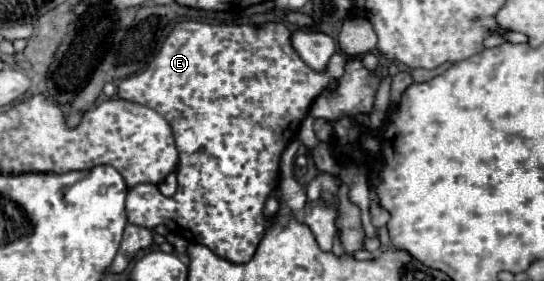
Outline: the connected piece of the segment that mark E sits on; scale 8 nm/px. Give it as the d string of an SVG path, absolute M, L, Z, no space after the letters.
M181 21L173 27L173 31L169 33L169 37L163 41L161 51L157 53L157 57L149 63L149 67L133 77L127 77L119 83L117 95L125 101L131 103L139 103L145 107L155 109L161 117L165 117L165 121L171 125L177 149L179 149L179 177L177 177L177 193L173 197L165 197L157 185L135 185L129 193L127 193L127 217L129 223L133 225L141 225L147 229L155 229L157 225L165 225L173 235L189 241L189 243L201 243L207 245L213 253L217 253L219 257L233 261L233 263L247 263L253 253L257 251L257 245L267 229L267 221L263 217L263 207L267 197L275 191L277 183L279 183L279 157L285 151L285 147L289 145L289 139L295 137L295 133L301 127L301 121L307 117L313 101L321 95L321 91L327 87L327 83L331 79L339 79L343 75L343 67L345 67L345 57L341 53L335 53L329 61L329 69L325 73L313 73L313 69L309 69L305 65L305 61L299 57L299 53L293 49L291 45L291 37L289 30L283 23L263 23L263 25L207 25L207 23L197 23L197 21Z

